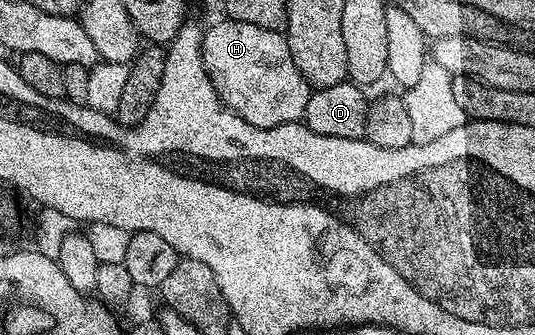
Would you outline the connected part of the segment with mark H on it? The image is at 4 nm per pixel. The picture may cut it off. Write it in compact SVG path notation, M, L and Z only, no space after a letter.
M222 18L220 22L204 28L201 56L222 104L256 127L302 122L311 88L303 73L295 69L284 34L259 29L259 25L243 25L234 19Z

